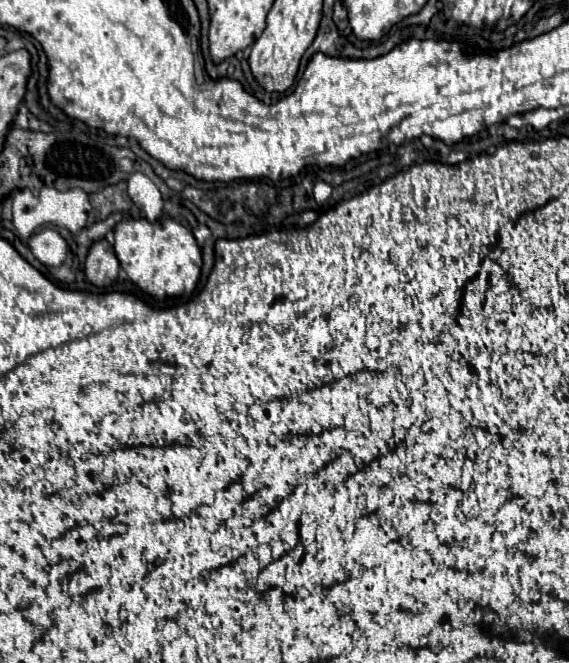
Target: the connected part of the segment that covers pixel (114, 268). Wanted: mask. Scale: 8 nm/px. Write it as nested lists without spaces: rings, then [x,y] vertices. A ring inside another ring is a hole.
[[[106,240],[94,242],[94,246],[90,248],[90,254],[88,254],[84,272],[86,272],[88,282],[98,288],[106,288],[116,280],[116,276],[120,272],[120,262],[118,262],[112,246]]]

